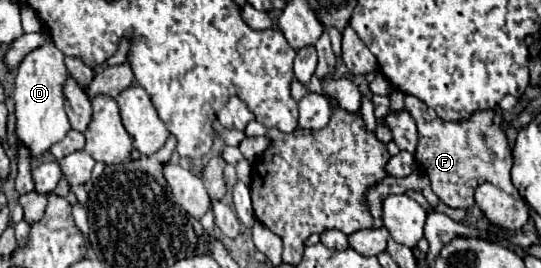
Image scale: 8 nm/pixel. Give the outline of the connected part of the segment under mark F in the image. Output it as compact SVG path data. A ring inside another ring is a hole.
M406 95L406 109L412 113L418 125L416 163L420 171L430 179L432 191L448 205L464 211L472 209L474 189L480 183L492 183L516 199L522 199L518 189L510 181L512 149L508 159L508 137L504 117L498 109L478 109L468 119L442 121L434 109L428 109L420 99Z

